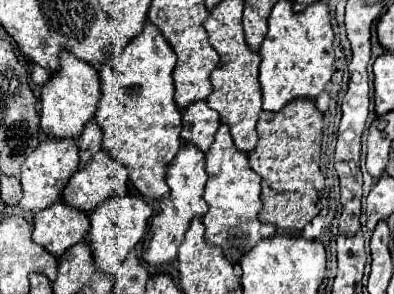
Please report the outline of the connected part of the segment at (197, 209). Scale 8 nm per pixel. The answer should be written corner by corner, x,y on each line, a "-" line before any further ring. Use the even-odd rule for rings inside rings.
183,141
173,163
167,165
167,183
171,187
171,193
169,193
169,197
163,197
159,201
161,211
151,219
149,233
145,233
143,259
147,263
163,265
163,263
171,263
177,257
177,249
179,249
179,243
183,241
185,231
189,229
189,221
193,217
203,217
207,213
207,203
203,199
205,181
207,181
207,173
205,173
203,151
199,151
195,145

